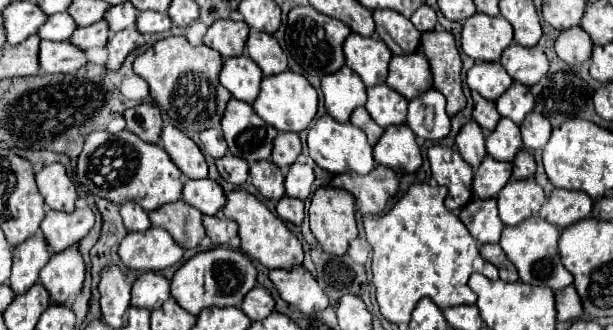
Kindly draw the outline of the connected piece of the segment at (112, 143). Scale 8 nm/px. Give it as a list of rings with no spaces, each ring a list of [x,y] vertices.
[[[106,130],[92,132],[78,156],[76,174],[90,194],[112,200],[114,204],[136,202],[146,212],[182,198],[182,172],[178,166],[160,146],[148,144],[128,130],[118,134],[110,134]]]

